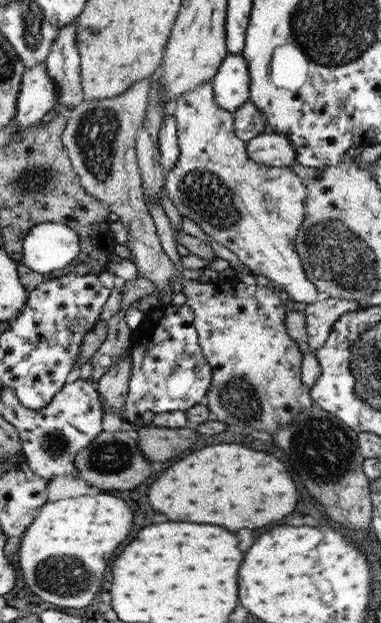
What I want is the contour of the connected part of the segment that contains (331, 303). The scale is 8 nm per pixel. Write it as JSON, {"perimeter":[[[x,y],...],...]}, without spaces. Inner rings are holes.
{"perimeter":[[[328,296],[320,297],[316,303],[309,304],[303,312],[306,316],[306,334],[310,350],[314,352],[323,348],[336,320],[359,308],[358,300]]]}

